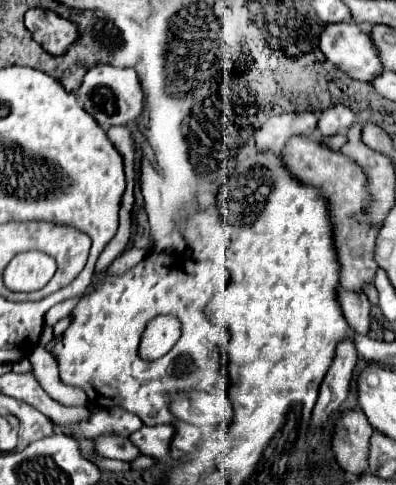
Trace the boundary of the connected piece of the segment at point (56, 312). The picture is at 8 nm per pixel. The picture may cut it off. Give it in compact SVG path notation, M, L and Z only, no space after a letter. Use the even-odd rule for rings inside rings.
M71 299L71 301L63 301L63 303L55 305L55 307L51 307L51 309L47 311L47 315L45 315L45 325L53 327L57 321L65 319L65 317L71 313L71 309L75 307L77 301L79 301L79 299Z

